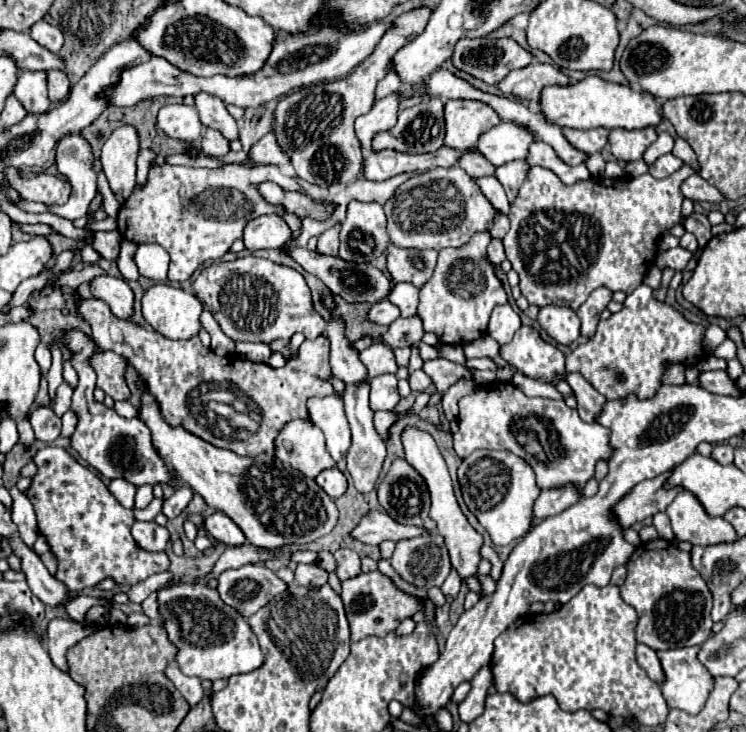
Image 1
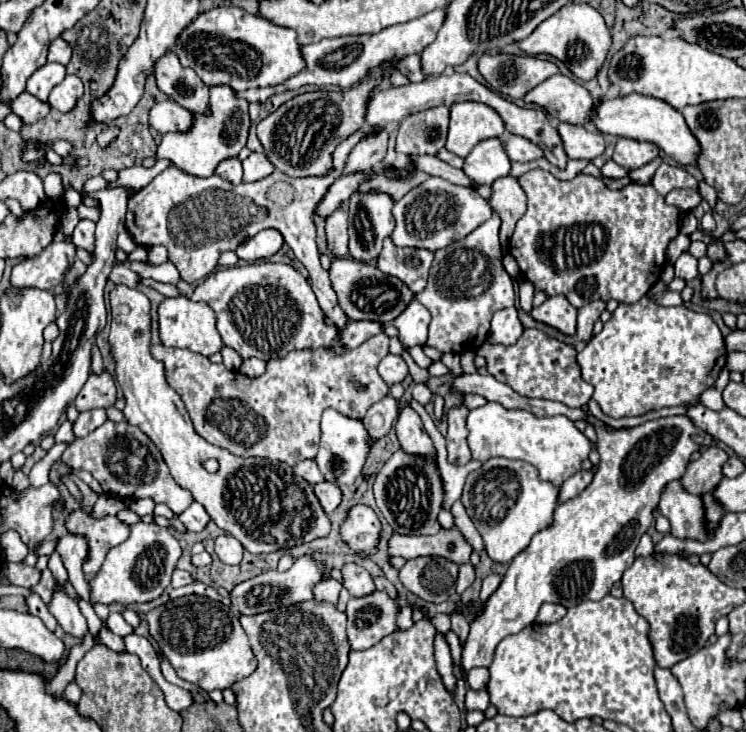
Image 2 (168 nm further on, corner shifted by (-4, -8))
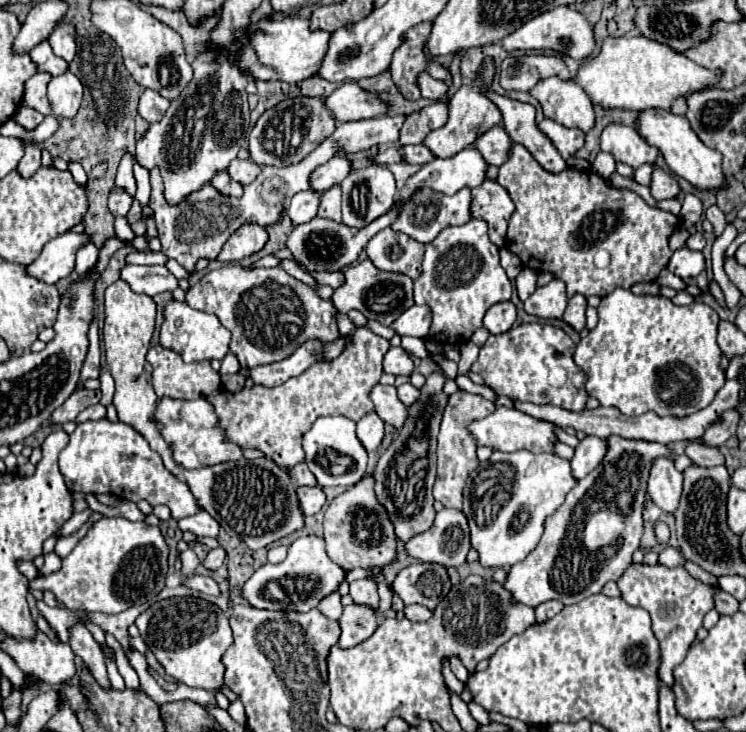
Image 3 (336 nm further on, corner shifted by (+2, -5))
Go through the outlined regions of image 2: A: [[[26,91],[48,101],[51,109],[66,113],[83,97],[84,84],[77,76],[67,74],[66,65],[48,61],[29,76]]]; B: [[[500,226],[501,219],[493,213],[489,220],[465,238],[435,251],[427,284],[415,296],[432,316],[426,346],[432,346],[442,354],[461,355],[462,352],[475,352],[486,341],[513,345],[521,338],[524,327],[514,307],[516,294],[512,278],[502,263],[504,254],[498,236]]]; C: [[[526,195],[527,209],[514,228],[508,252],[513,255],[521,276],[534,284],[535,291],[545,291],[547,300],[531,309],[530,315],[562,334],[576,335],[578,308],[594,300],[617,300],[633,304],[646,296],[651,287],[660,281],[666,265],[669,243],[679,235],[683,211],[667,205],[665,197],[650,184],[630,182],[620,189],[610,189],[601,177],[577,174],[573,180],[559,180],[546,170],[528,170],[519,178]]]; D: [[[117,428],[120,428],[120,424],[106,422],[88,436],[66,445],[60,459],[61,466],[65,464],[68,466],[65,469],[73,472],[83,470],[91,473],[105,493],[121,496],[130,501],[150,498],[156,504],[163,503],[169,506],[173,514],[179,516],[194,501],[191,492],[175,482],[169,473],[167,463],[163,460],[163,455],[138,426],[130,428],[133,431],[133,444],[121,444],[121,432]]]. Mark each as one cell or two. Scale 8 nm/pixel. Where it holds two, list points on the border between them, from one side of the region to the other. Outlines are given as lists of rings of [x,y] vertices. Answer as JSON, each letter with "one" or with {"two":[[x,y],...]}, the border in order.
{"A":{"two":[[66,73],[50,90],[47,96],[48,100]]},"B":{"two":[[513,307],[501,308],[494,313],[489,320],[487,340]]},"C":{"two":[[548,296],[563,294],[577,309]]},"D":"one"}

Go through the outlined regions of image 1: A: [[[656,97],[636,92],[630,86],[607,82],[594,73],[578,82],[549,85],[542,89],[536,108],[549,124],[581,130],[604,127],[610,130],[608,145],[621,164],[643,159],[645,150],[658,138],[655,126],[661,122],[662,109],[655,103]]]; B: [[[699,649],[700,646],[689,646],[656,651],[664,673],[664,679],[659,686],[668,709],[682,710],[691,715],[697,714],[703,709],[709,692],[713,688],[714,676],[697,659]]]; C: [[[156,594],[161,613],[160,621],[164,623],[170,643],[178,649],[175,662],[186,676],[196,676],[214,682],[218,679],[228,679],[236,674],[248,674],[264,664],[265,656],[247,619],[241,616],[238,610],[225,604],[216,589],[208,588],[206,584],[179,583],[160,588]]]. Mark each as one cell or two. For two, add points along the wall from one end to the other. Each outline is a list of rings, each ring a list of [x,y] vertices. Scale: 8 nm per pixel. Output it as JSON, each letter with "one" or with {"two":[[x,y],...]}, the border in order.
{"A":{"two":[[654,126],[647,125],[637,129],[615,127],[610,130]]},"B":"one","C":"one"}

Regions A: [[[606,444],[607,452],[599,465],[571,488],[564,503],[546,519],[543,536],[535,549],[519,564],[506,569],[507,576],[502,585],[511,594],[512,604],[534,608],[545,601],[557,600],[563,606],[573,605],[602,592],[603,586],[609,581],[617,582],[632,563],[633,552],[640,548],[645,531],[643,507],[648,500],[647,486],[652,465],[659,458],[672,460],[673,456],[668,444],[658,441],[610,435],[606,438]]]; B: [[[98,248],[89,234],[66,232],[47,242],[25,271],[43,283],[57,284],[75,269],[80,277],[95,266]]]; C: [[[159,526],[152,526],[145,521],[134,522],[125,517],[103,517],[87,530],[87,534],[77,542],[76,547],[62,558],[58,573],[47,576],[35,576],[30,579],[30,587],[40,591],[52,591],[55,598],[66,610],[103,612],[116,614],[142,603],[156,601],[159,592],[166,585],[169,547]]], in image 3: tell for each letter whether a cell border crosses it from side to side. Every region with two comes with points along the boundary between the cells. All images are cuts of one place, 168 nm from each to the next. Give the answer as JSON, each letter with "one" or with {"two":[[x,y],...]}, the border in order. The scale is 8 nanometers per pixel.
{"A":"one","B":{"two":[[89,240],[87,239],[77,249],[75,253],[75,268]]},"C":"one"}

